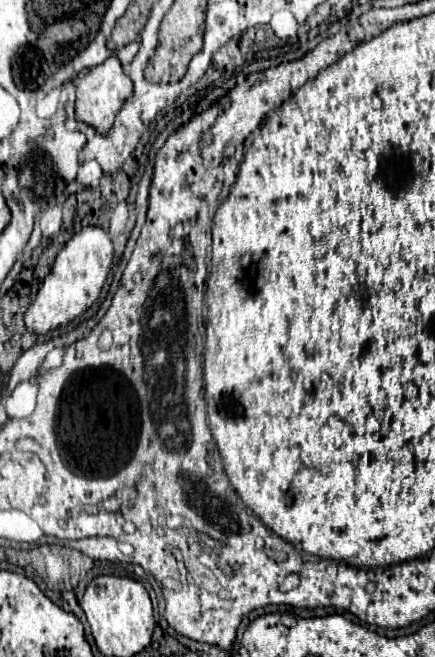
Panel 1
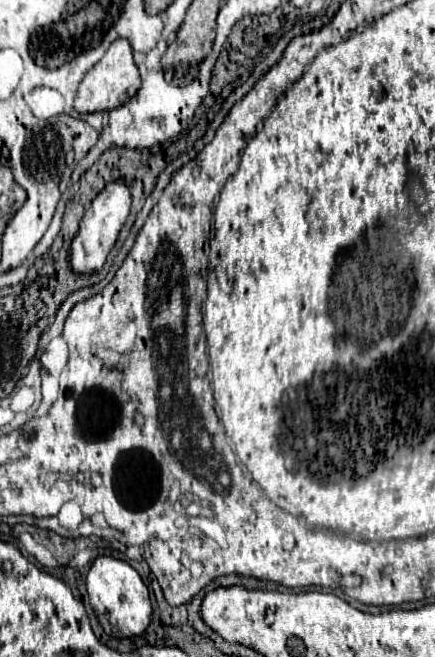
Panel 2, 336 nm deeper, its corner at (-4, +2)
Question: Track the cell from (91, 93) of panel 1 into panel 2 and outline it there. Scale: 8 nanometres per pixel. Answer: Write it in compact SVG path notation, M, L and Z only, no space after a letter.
M116 40L108 48L108 52L102 56L102 60L84 76L84 80L78 86L78 94L74 100L74 108L80 114L88 112L104 112L104 110L114 110L122 102L128 102L140 88L140 74L132 58L132 48L130 42L126 40Z

